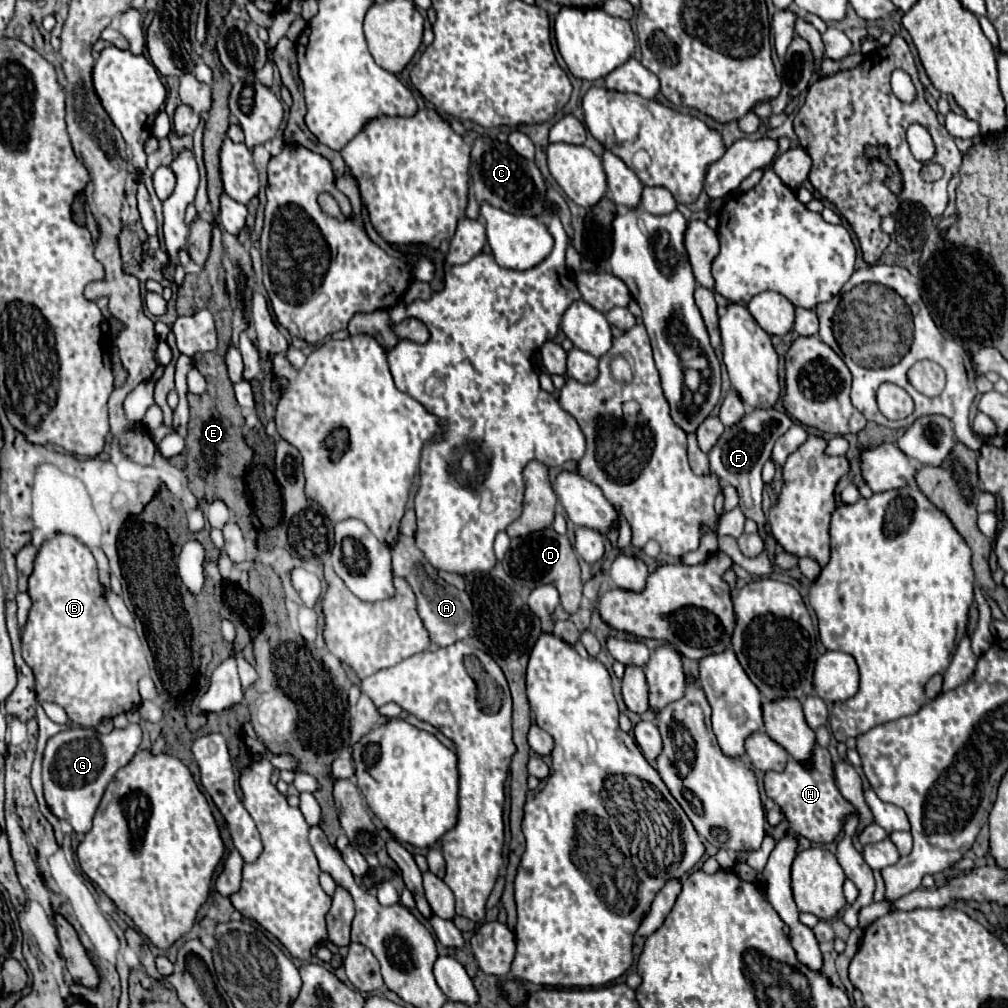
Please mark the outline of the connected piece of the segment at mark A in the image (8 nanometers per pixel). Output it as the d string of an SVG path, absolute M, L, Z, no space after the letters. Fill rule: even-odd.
M401 535L397 539L397 543L391 547L391 555L393 555L395 575L405 579L417 597L417 613L429 633L431 643L435 643L437 647L447 647L447 645L453 645L455 641L465 639L471 631L471 609L473 607L471 607L469 595L465 591L459 591L457 587L445 583L437 575L437 569L431 563L423 561L425 555L417 549L415 537Z

